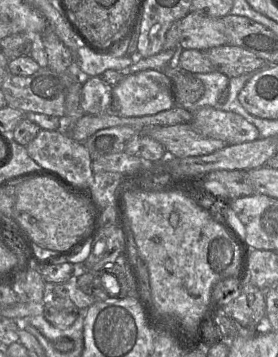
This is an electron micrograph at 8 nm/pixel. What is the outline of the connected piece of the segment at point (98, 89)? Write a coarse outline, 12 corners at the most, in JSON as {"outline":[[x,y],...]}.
{"outline":[[101,76],[84,78],[85,114],[112,111],[112,86]]}

